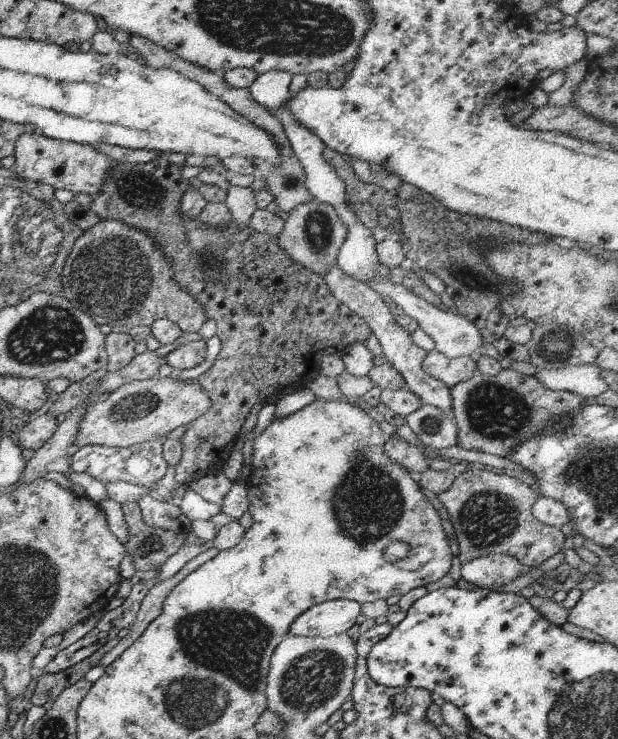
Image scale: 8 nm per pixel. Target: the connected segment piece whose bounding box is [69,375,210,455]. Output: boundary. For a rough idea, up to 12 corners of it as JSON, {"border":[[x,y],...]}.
{"border":[[129,380],[91,403],[69,454],[160,440],[205,414],[197,383]]}

